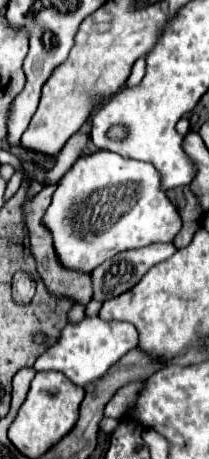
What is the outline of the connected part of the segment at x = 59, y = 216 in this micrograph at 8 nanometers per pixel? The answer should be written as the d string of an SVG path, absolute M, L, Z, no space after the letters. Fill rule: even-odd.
M104 150L80 156L74 162L74 166L62 176L52 196L52 204L48 206L42 222L52 232L54 248L60 262L66 268L74 268L80 272L92 272L98 264L102 264L104 260L112 258L122 250L140 248L154 242L172 242L182 226L176 206L162 190L160 172L150 162L130 160L120 154Z

